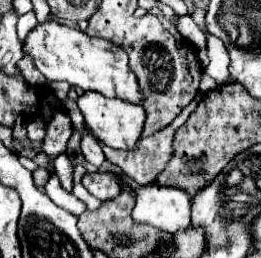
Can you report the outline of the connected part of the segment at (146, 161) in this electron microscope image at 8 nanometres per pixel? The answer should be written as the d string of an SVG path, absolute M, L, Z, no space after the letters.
M197 93L194 100L184 107L184 111L170 125L166 125L162 131L156 131L150 137L144 137L136 151L116 151L116 149L110 149L104 143L100 143L106 159L116 163L118 167L122 167L126 171L126 175L130 175L140 185L154 183L172 157L172 139L174 139L176 129L186 123L200 99L202 96Z

